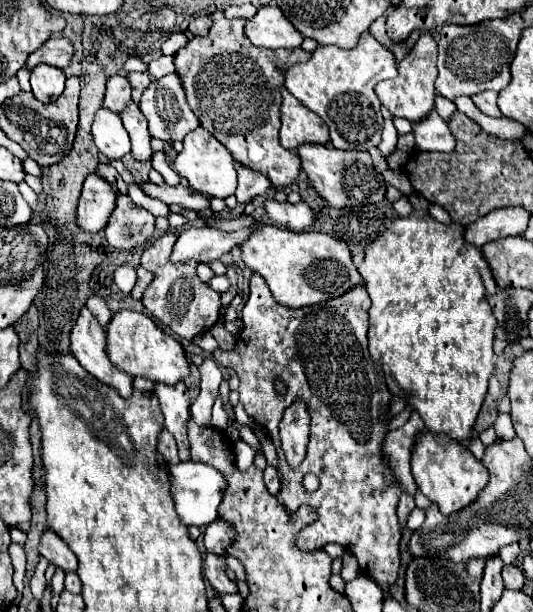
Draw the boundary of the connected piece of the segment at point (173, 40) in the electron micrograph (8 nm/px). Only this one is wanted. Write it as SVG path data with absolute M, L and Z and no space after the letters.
M174 32L166 42L162 42L162 54L176 54L186 44L188 44L186 34L184 32Z

